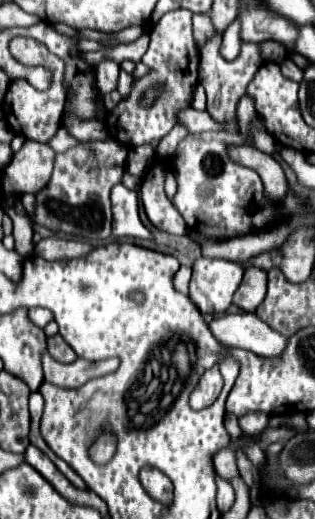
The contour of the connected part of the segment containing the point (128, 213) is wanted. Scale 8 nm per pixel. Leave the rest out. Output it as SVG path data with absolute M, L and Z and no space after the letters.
M123 184L113 186L111 190L113 204L113 236L123 238L151 238L151 232L139 220L139 196L135 190L125 188Z

